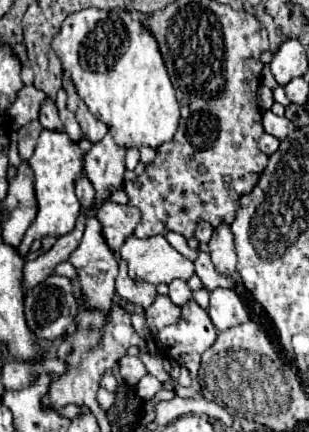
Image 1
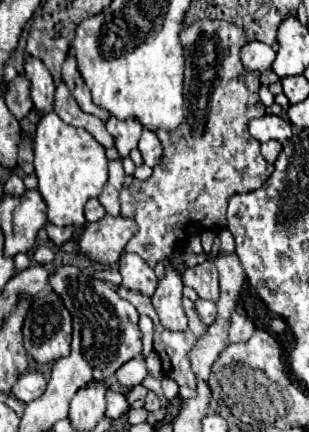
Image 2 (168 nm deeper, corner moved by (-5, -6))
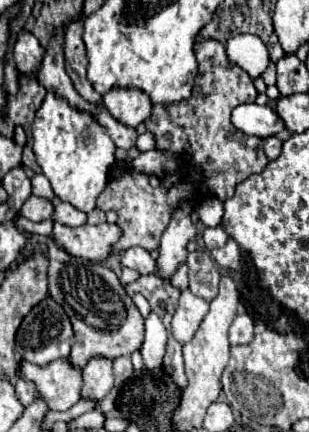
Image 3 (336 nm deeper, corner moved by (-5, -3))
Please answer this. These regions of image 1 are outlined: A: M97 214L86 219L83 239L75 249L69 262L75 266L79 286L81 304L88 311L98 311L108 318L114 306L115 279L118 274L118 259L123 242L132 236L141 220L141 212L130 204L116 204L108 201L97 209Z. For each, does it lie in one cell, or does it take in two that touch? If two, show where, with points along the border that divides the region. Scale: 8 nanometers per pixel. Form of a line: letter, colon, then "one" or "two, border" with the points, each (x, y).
A: two, border (96, 214), (102, 226), (104, 240), (117, 256)

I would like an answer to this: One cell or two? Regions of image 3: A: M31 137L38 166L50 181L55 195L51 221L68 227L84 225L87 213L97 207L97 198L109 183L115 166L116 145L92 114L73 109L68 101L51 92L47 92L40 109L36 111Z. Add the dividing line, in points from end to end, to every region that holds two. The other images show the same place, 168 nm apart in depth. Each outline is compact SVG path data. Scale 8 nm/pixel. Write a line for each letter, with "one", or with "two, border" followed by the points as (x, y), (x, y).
A: two, border (55, 199), (67, 202), (86, 214)

